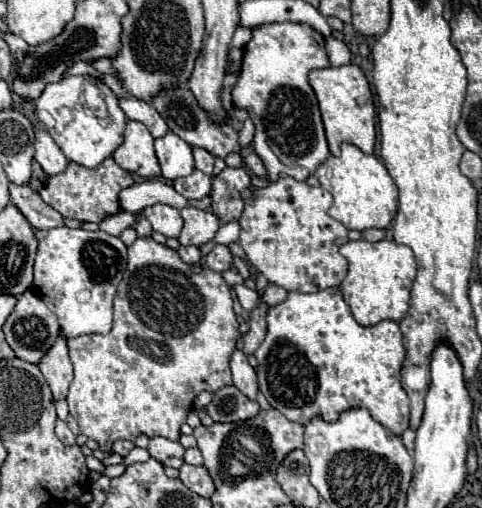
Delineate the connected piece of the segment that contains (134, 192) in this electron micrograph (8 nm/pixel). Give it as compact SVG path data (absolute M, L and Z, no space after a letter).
M143 180L119 192L119 208L123 212L139 214L141 210L157 202L175 206L179 210L189 206L189 200L185 196L181 196L171 184L161 182L161 180Z

